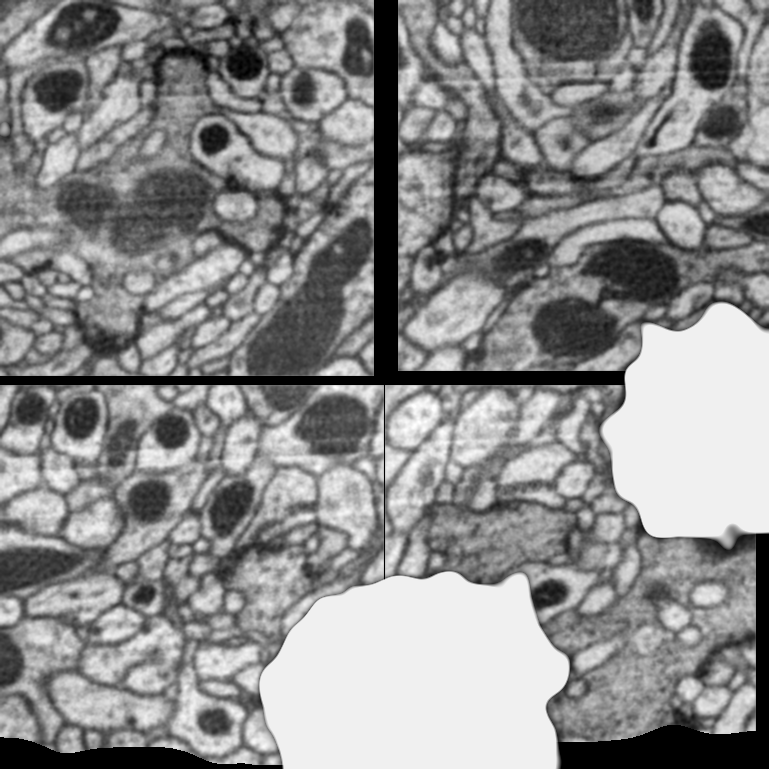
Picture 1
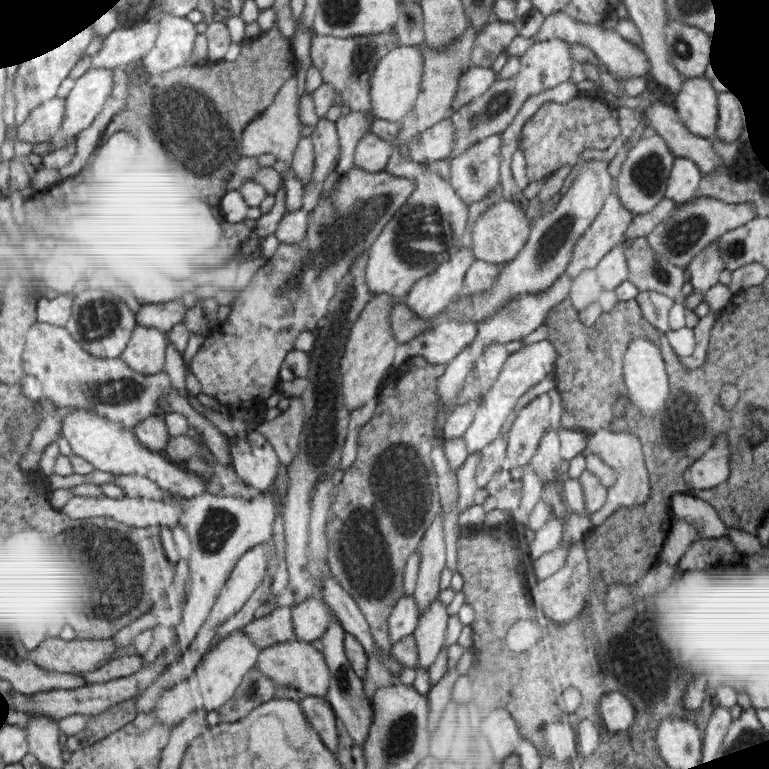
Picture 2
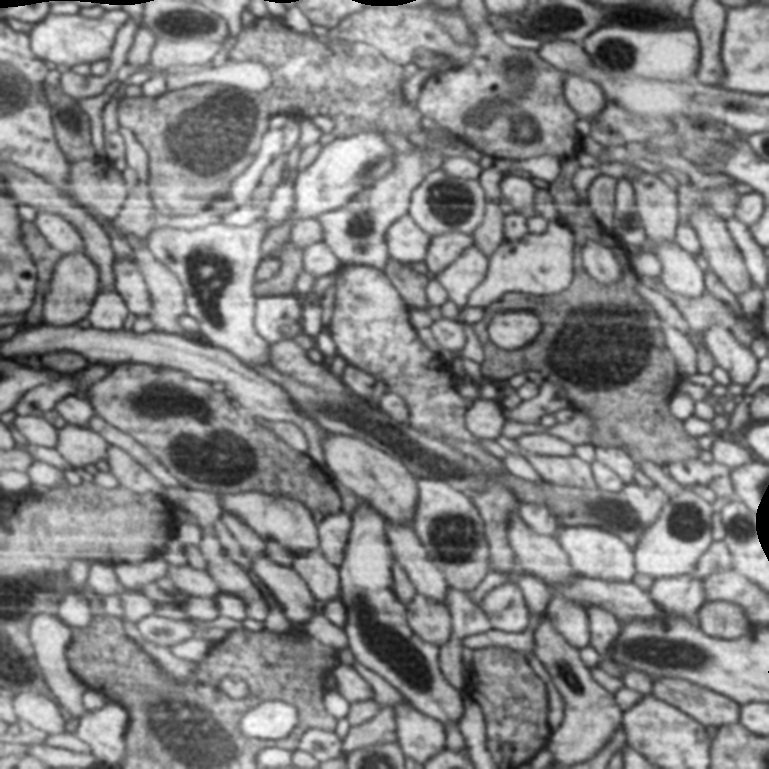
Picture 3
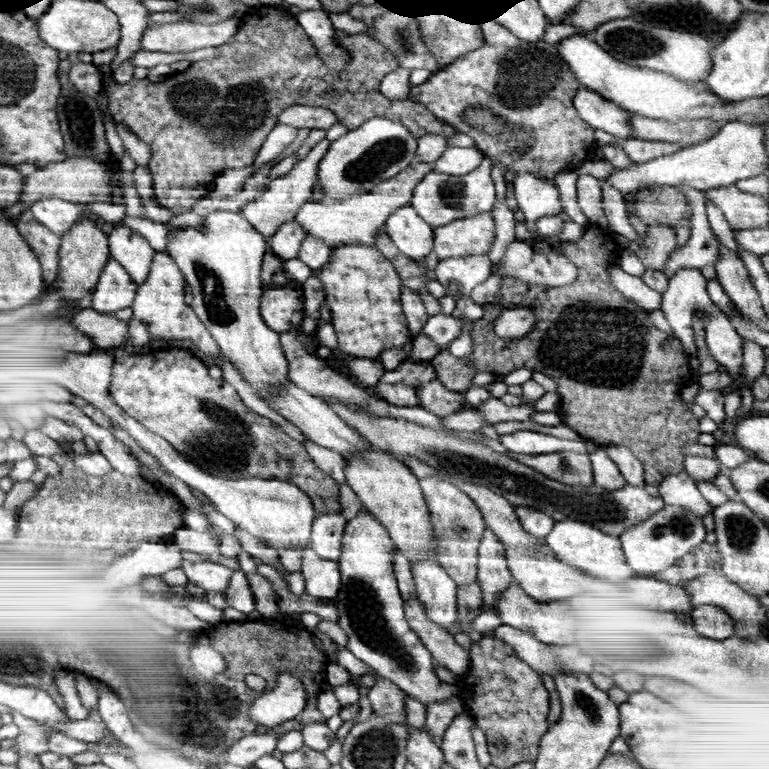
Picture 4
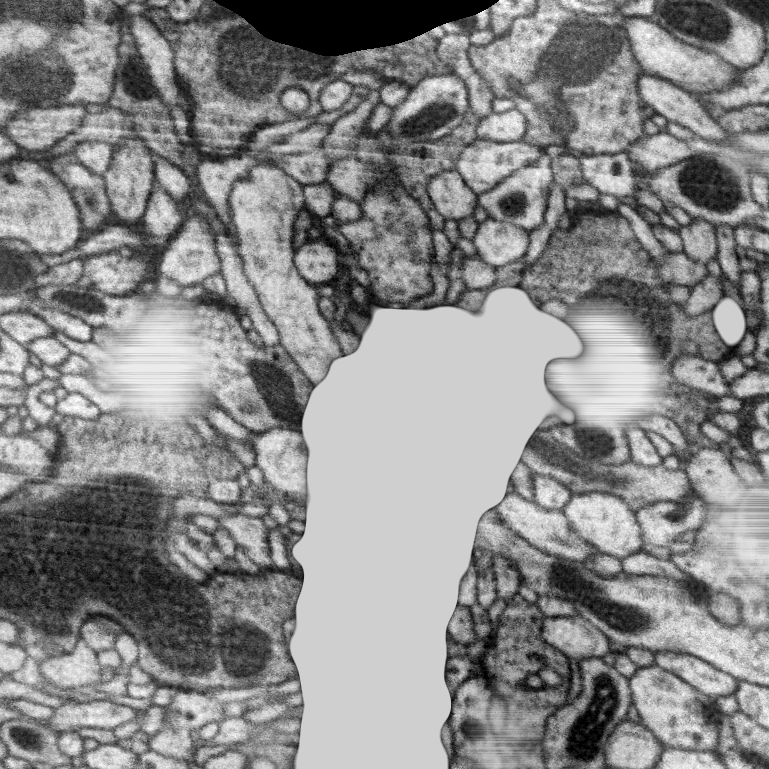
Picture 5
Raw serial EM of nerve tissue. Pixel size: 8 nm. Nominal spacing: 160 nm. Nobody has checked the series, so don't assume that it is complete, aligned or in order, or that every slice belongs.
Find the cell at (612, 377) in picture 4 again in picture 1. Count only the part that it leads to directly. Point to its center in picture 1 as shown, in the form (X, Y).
(119, 218)

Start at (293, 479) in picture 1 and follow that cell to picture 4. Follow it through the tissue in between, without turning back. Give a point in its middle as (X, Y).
(555, 623)

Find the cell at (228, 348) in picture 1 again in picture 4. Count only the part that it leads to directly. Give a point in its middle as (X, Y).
(570, 468)

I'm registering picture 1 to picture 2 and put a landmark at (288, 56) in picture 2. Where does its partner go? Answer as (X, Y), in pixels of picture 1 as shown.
(105, 348)

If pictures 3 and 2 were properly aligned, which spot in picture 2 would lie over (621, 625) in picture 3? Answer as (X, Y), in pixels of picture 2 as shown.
(461, 45)

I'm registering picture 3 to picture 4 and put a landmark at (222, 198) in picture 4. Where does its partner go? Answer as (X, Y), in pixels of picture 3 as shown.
(218, 208)

